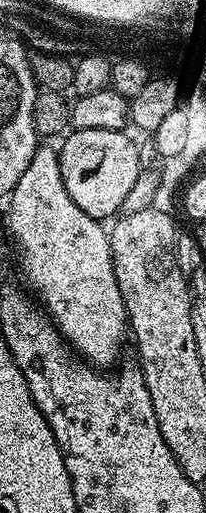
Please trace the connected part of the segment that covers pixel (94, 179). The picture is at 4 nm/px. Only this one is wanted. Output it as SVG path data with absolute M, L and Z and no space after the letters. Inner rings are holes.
M79 128L71 131L58 148L64 190L68 190L72 202L76 202L76 206L80 206L80 210L84 210L84 214L93 220L106 222L117 217L121 213L124 198L128 198L128 190L132 190L132 185L136 183L139 145L126 135L125 131Z

